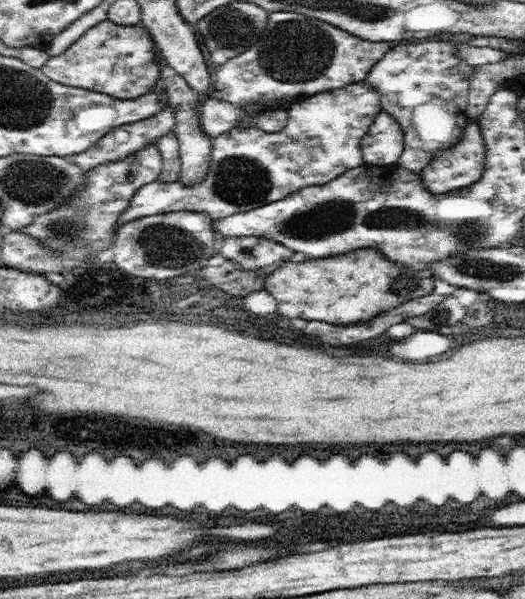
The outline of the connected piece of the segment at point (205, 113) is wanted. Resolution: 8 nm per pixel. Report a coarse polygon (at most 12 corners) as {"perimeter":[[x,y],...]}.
{"perimeter":[[214,98],[199,109],[212,139],[237,127],[245,109]]}

